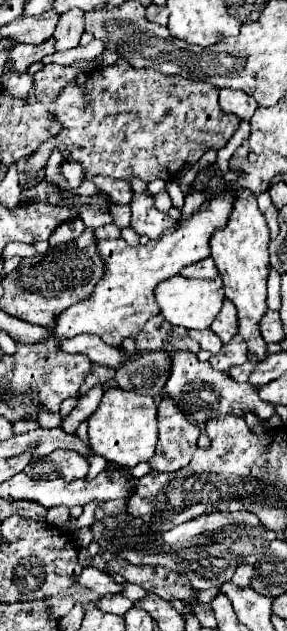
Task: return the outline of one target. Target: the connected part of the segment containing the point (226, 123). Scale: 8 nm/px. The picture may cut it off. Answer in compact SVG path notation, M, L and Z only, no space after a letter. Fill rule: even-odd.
M118 59L114 65L96 65L88 73L84 87L80 87L76 81L68 83L58 99L48 107L48 113L62 125L62 131L44 141L30 155L24 173L28 179L38 179L38 173L48 165L50 153L56 149L62 153L64 161L78 161L88 179L106 175L122 181L130 181L132 177L138 177L146 183L154 179L174 181L184 165L196 163L208 149L222 149L238 129L240 119L220 109L218 91L218 87L206 81L194 81L180 75L164 75L146 67L136 69L126 59Z

